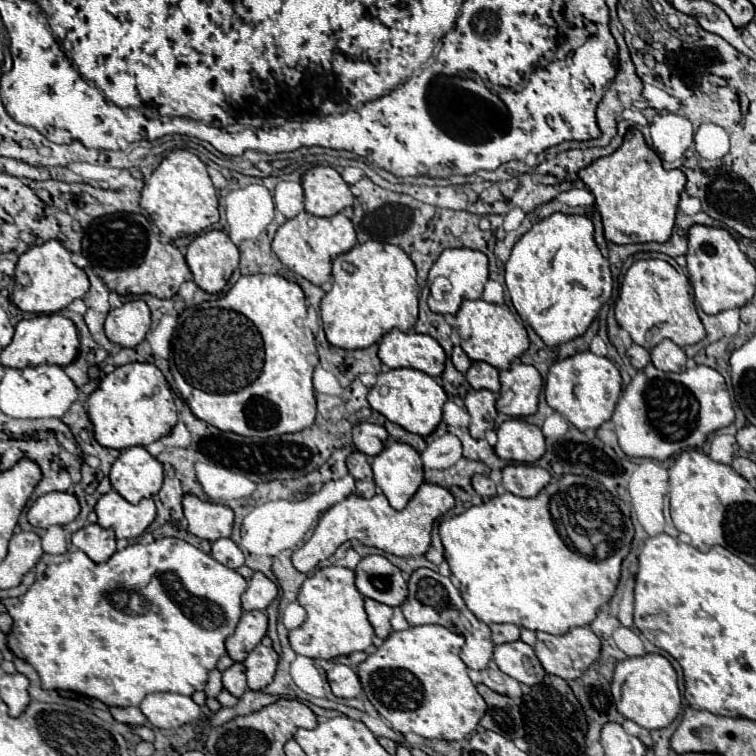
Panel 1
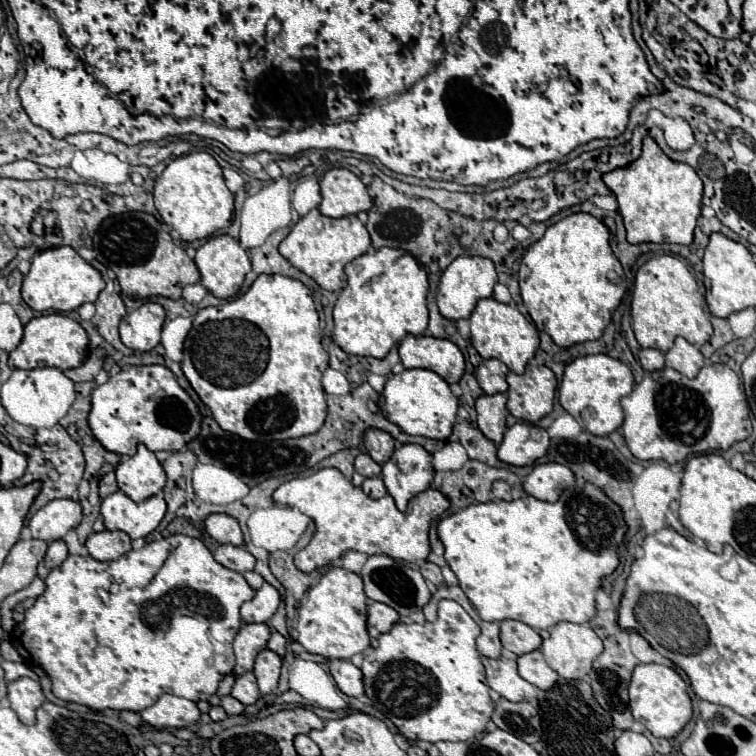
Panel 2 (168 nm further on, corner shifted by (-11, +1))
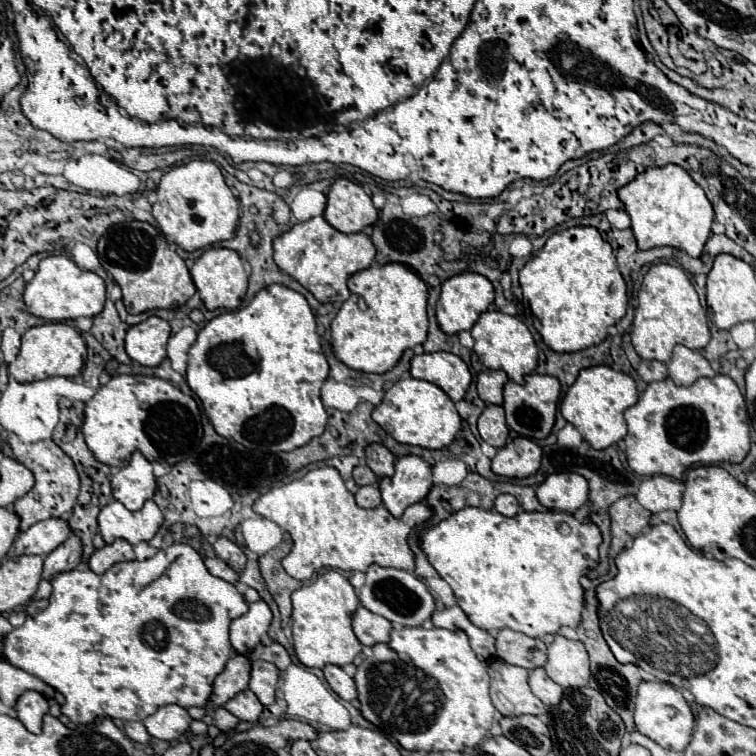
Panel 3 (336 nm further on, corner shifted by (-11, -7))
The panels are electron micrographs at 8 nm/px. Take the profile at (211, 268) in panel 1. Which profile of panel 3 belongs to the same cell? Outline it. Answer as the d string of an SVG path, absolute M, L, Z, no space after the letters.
M211 247L203 252L203 255L195 261L191 269L193 283L209 311L213 309L237 309L241 299L247 291L247 273L243 267L243 261L237 251L225 247Z

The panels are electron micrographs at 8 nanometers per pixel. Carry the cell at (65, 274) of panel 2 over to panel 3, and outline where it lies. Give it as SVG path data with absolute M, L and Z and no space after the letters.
M49 255L39 263L39 269L23 293L27 311L47 321L67 321L79 317L95 317L105 305L105 281L93 273L79 269L65 255Z

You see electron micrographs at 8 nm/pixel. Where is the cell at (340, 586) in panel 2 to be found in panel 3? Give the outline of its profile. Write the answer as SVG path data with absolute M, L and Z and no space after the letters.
M337 571L323 573L315 583L297 589L293 595L293 645L297 659L305 667L325 667L329 663L343 667L361 655L361 641L355 637L351 619L359 607L353 585Z

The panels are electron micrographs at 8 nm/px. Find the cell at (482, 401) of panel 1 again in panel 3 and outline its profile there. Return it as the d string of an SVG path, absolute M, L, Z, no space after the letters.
M487 405L483 413L479 415L477 429L483 441L487 441L493 447L503 447L509 437L509 429L505 423L505 413L501 405Z

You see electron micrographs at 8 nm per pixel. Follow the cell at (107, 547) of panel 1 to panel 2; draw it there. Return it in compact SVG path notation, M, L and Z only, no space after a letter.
M101 531L93 533L85 541L85 547L93 559L113 561L131 551L131 539L125 531Z

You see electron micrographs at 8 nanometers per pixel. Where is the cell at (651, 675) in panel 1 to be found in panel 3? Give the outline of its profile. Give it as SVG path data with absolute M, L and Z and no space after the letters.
M641 681L637 691L637 703L635 703L635 727L639 733L647 735L649 739L653 739L665 749L683 751L691 741L693 723L695 719L691 707L683 699L681 691L677 691L673 685L663 681Z

